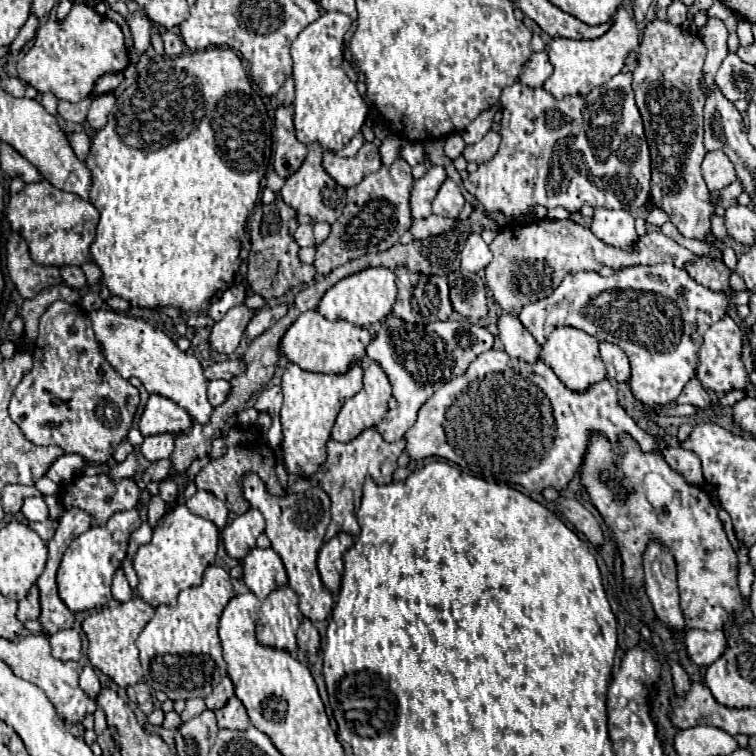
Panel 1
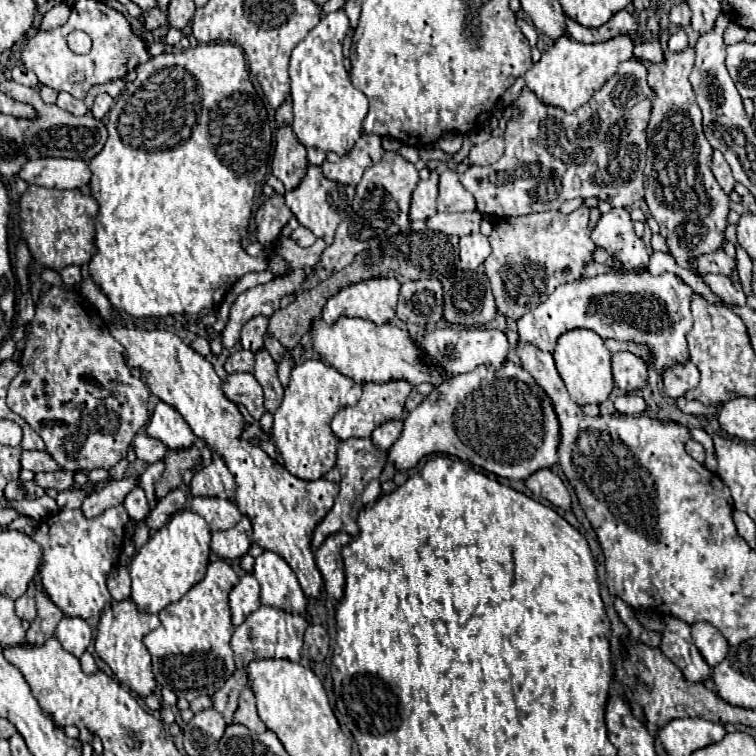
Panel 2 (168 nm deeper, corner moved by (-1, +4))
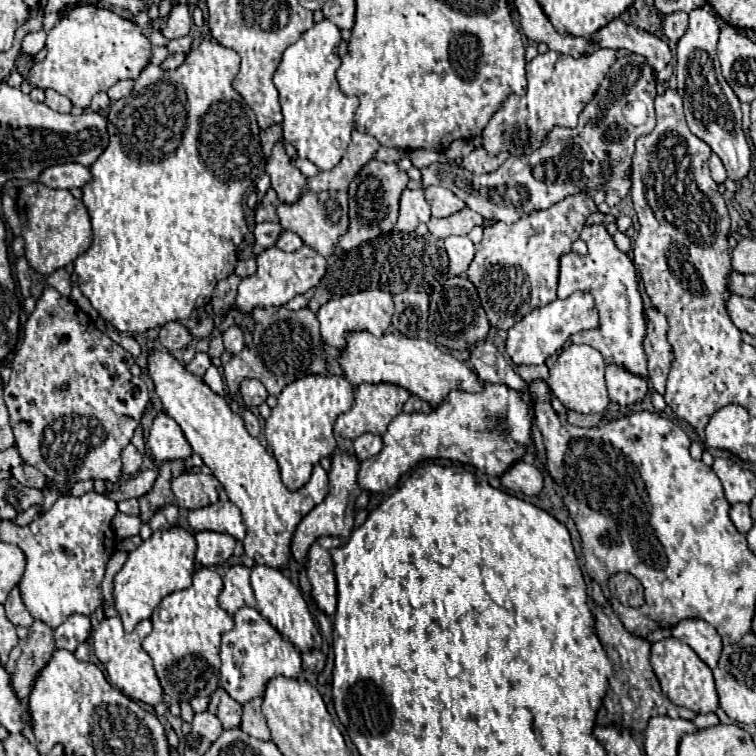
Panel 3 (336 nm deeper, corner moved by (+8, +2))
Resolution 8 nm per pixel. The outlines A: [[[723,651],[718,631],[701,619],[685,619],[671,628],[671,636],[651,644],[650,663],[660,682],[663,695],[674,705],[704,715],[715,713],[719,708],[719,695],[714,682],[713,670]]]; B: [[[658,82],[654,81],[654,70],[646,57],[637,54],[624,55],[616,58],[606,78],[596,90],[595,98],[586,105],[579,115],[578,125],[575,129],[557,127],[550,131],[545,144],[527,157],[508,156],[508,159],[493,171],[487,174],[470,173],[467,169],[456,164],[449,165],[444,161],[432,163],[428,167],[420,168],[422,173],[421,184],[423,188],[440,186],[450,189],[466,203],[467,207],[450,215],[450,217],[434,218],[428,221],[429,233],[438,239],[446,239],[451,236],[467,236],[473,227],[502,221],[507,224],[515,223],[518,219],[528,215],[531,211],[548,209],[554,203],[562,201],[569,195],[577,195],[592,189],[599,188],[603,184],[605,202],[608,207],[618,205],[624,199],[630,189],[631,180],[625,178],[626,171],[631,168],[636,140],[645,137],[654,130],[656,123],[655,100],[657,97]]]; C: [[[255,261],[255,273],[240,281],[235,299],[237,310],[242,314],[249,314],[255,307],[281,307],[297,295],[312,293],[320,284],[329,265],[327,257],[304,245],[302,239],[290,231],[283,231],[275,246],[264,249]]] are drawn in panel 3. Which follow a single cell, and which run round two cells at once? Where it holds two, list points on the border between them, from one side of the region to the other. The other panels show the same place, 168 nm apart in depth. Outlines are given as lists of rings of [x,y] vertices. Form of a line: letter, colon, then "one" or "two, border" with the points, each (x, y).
A: two, border (671, 636), (685, 642), (712, 670)
B: two, border (467, 205), (475, 210), (486, 222)
C: two, border (304, 245), (291, 251), (284, 251), (275, 246)

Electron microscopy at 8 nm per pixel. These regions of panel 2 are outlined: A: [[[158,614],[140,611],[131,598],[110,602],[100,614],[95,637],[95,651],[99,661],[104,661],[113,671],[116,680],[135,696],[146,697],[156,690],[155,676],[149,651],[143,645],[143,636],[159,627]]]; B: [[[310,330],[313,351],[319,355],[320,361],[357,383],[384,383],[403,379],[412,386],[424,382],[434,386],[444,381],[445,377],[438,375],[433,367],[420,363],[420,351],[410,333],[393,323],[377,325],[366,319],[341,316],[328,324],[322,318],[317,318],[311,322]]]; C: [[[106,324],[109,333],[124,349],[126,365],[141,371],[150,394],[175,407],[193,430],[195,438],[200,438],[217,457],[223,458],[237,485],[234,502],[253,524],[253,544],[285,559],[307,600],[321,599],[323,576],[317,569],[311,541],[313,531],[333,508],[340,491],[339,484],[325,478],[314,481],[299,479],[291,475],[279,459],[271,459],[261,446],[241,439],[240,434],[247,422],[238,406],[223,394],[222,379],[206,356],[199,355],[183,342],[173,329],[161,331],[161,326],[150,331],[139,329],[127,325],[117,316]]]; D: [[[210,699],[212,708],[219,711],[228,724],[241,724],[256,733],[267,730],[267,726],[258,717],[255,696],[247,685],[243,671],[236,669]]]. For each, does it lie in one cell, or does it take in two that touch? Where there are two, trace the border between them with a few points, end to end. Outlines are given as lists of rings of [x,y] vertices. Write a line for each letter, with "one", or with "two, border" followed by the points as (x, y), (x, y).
A: one
B: one
C: one
D: two, border (246, 684), (239, 692), (237, 706), (231, 717), (232, 722)

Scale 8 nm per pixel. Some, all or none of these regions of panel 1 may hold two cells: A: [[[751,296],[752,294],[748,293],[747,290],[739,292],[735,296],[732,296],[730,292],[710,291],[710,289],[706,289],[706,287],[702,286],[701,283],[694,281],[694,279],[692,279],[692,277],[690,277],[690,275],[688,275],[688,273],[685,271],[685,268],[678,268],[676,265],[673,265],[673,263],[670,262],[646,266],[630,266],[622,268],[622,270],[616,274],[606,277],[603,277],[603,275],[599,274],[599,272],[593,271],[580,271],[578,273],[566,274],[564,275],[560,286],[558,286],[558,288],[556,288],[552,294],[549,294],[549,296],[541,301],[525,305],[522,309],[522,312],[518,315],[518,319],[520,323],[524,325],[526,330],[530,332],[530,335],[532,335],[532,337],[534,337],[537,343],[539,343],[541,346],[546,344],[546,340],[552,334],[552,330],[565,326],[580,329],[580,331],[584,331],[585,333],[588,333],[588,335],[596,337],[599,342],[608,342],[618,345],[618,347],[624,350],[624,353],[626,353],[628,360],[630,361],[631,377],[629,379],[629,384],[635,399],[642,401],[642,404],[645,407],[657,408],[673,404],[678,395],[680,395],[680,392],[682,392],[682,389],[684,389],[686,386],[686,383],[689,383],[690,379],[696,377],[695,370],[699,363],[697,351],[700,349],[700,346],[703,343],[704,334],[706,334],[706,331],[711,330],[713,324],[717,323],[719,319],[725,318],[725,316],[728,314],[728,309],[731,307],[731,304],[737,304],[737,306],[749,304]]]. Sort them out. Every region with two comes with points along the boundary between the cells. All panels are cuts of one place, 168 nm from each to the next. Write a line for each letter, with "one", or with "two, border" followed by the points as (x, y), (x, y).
A: one

